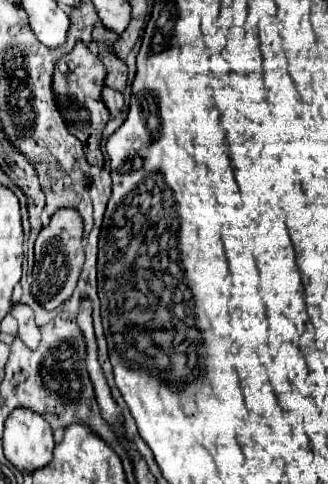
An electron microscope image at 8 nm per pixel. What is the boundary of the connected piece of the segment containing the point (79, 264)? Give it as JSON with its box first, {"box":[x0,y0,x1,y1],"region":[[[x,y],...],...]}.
{"box":[31,207,85,309],"region":[[[73,207],[57,209],[49,225],[45,225],[39,231],[37,241],[35,241],[35,267],[31,275],[33,277],[31,293],[45,309],[59,307],[75,291],[77,279],[85,263],[85,251],[83,251],[81,241],[83,241],[83,217]]]}

